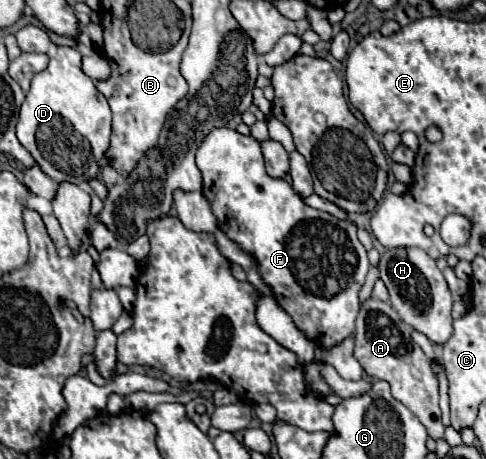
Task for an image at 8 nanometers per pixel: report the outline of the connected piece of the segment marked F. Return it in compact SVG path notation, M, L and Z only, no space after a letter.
M229 127L213 129L197 149L197 167L203 173L203 195L211 203L219 229L257 261L261 279L271 287L275 301L293 319L297 329L325 349L351 337L359 313L359 291L369 271L367 251L355 233L357 227L339 221L331 213L309 207L283 177L267 175L259 141L251 135L241 135Z

